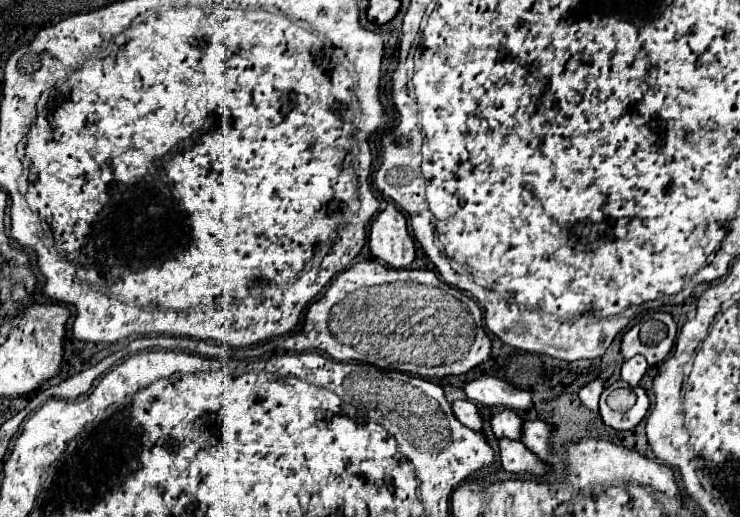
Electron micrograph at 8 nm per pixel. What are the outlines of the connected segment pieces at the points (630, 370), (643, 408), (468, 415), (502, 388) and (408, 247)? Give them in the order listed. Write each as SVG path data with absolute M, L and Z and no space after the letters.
M636 355L636 357L632 357L632 359L628 359L628 361L624 361L624 365L622 365L622 379L630 385L630 387L636 387L638 383L640 383L640 379L644 377L644 373L646 373L646 359L642 357L642 355Z
M636 387L634 391L636 391L638 401L636 401L636 405L634 405L632 409L628 409L626 413L616 413L616 411L612 411L610 407L606 407L606 401L602 399L602 403L600 403L600 415L602 415L602 419L604 419L604 423L606 423L608 427L618 429L618 431L628 431L628 429L634 429L634 427L644 419L646 411L648 411L648 407L650 407L648 395L646 395L646 391L644 391L642 387Z
M454 401L452 409L454 409L454 415L458 417L460 423L464 423L466 427L470 427L474 431L482 431L484 419L472 401Z
M498 377L474 379L464 387L464 393L468 395L468 399L488 407L502 405L506 409L526 411L532 405L532 393L528 389L514 387L512 383L502 381Z
M388 205L374 219L374 223L370 227L370 243L368 243L368 247L370 247L374 257L382 259L390 267L408 267L414 261L416 245L414 245L414 239L408 233L408 223L406 223L406 217L402 215L402 211L398 211L394 205Z

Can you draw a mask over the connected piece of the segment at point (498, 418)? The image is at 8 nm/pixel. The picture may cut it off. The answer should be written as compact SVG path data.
M502 411L492 417L492 431L498 439L508 437L518 441L522 437L522 419L514 411Z

